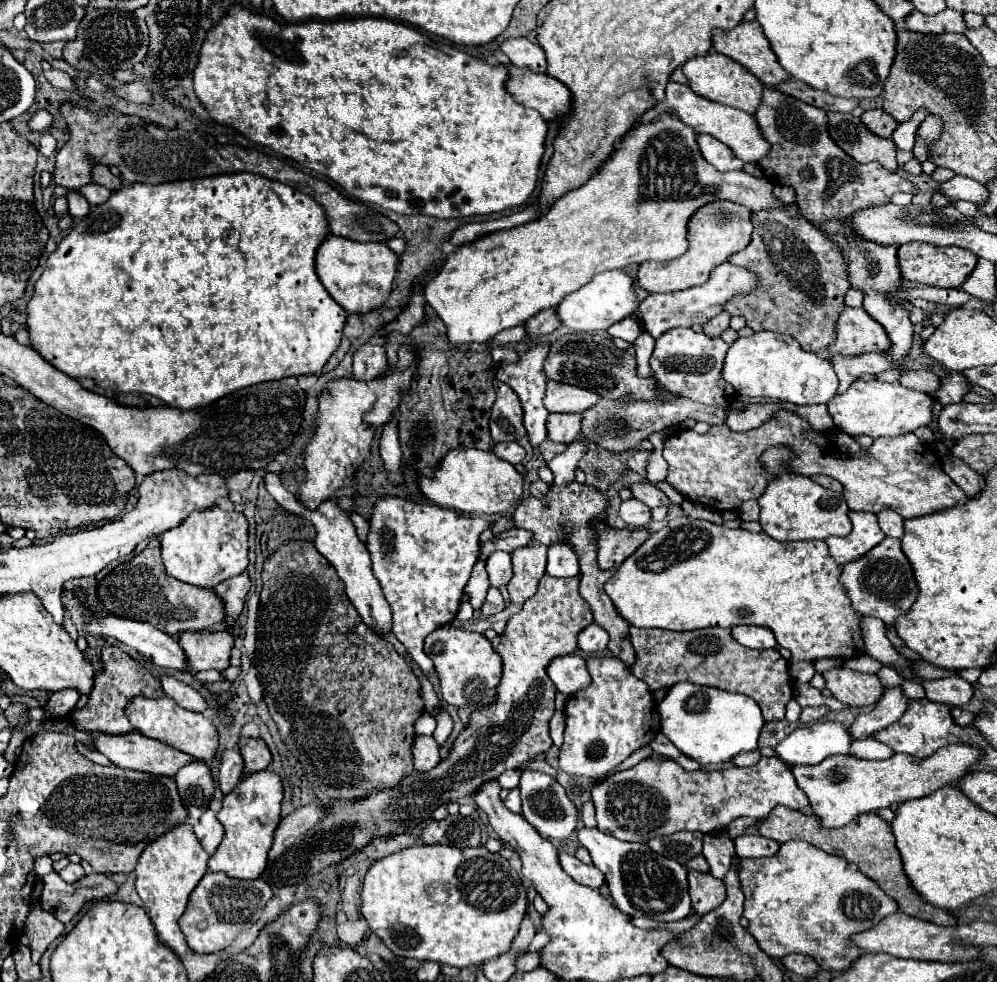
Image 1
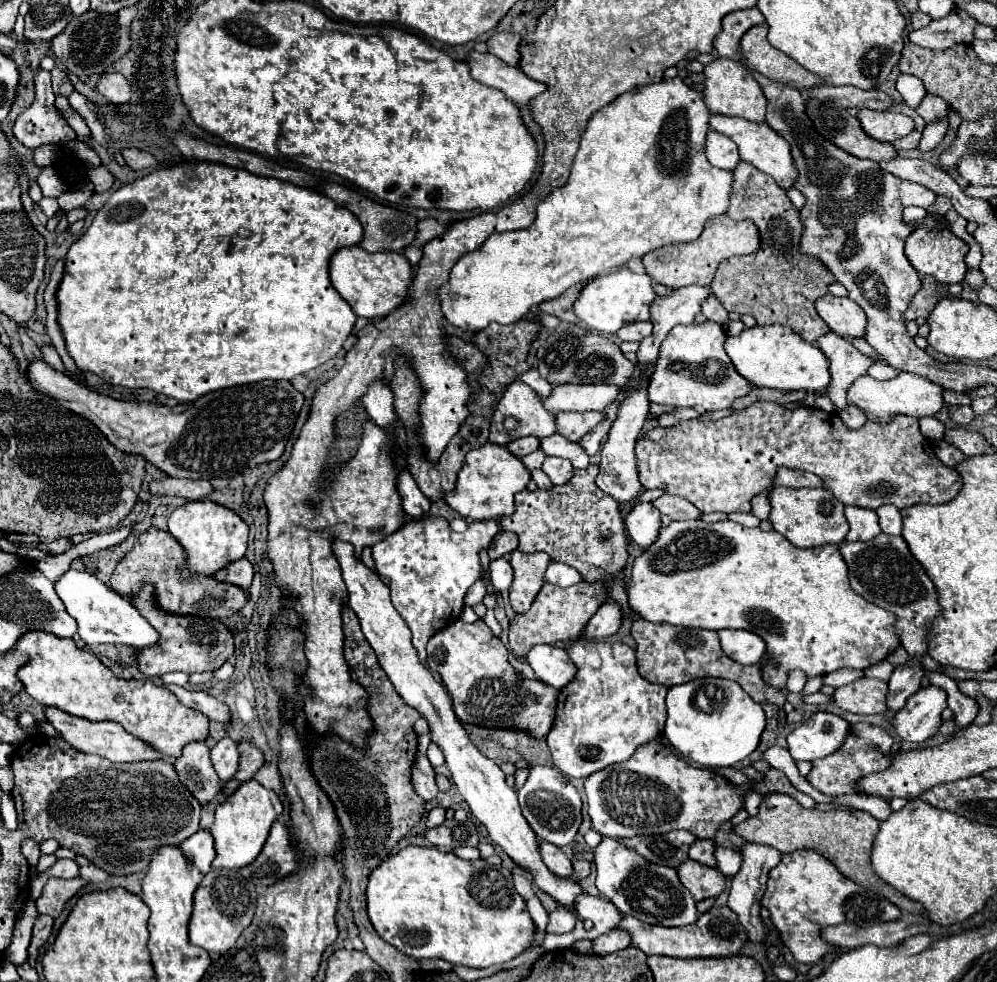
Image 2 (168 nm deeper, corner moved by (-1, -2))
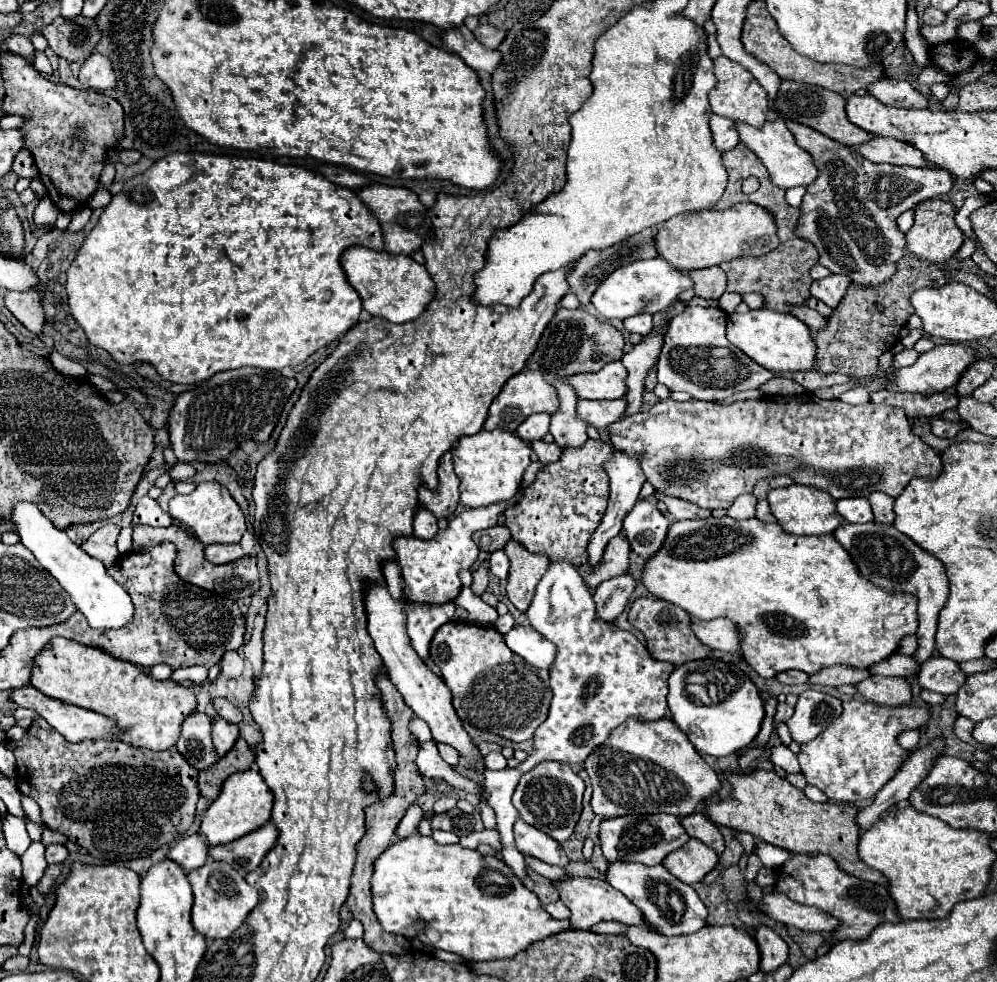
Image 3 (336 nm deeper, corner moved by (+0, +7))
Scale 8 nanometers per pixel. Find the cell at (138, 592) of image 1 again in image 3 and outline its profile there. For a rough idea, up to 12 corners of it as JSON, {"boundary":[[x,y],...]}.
{"boundary":[[133,526],[133,552],[177,548],[175,574],[233,600],[259,590],[255,558],[215,566],[185,528]]}

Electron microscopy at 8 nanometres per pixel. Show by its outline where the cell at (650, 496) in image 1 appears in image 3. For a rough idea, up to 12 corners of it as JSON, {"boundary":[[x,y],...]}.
{"boundary":[[655,492],[675,520],[707,518],[703,510],[683,498]]}

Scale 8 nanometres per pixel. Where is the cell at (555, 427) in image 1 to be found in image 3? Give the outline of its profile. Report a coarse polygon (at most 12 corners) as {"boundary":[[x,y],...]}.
{"boundary":[[623,398],[579,400],[577,416],[597,430],[617,422]]}

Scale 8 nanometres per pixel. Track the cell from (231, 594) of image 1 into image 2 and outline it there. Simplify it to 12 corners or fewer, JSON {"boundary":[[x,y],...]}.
{"boundary":[[244,559],[216,571],[218,581],[234,583],[248,591],[254,569]]}

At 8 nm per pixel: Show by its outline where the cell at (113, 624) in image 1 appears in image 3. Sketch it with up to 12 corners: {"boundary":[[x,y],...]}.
{"boundary":[[35,504],[17,534],[91,628],[133,620],[131,596]]}

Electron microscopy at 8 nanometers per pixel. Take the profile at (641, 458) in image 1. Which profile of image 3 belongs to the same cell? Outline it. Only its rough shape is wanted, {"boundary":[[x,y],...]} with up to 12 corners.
{"boundary":[[663,400],[607,426],[655,490],[729,508],[787,474],[835,500],[937,478],[905,410]]}

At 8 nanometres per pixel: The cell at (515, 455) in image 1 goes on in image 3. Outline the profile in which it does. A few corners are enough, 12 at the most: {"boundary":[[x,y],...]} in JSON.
{"boundary":[[531,414],[517,436],[541,440],[549,432],[549,414]]}

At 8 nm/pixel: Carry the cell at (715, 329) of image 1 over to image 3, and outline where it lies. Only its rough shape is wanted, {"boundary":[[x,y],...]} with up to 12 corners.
{"boundary":[[717,266],[691,270],[695,296],[719,300],[727,278]]}

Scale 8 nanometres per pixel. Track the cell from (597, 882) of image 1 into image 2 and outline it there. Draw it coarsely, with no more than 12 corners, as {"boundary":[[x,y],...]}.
{"boundary":[[540,841],[540,857],[552,873],[572,875],[560,847]]}

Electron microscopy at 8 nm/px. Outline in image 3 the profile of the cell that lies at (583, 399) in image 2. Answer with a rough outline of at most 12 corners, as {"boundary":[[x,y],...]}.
{"boundary":[[617,360],[567,384],[579,398],[615,400],[625,394]]}

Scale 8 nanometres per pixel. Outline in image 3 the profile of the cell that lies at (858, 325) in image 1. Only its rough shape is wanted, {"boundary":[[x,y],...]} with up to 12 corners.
{"boundary":[[831,274],[811,284],[811,296],[837,310],[851,278]]}

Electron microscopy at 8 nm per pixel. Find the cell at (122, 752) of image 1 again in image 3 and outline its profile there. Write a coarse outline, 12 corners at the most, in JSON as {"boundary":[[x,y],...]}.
{"boundary":[[33,686],[11,700],[67,742],[119,740],[113,718],[47,698]]}

